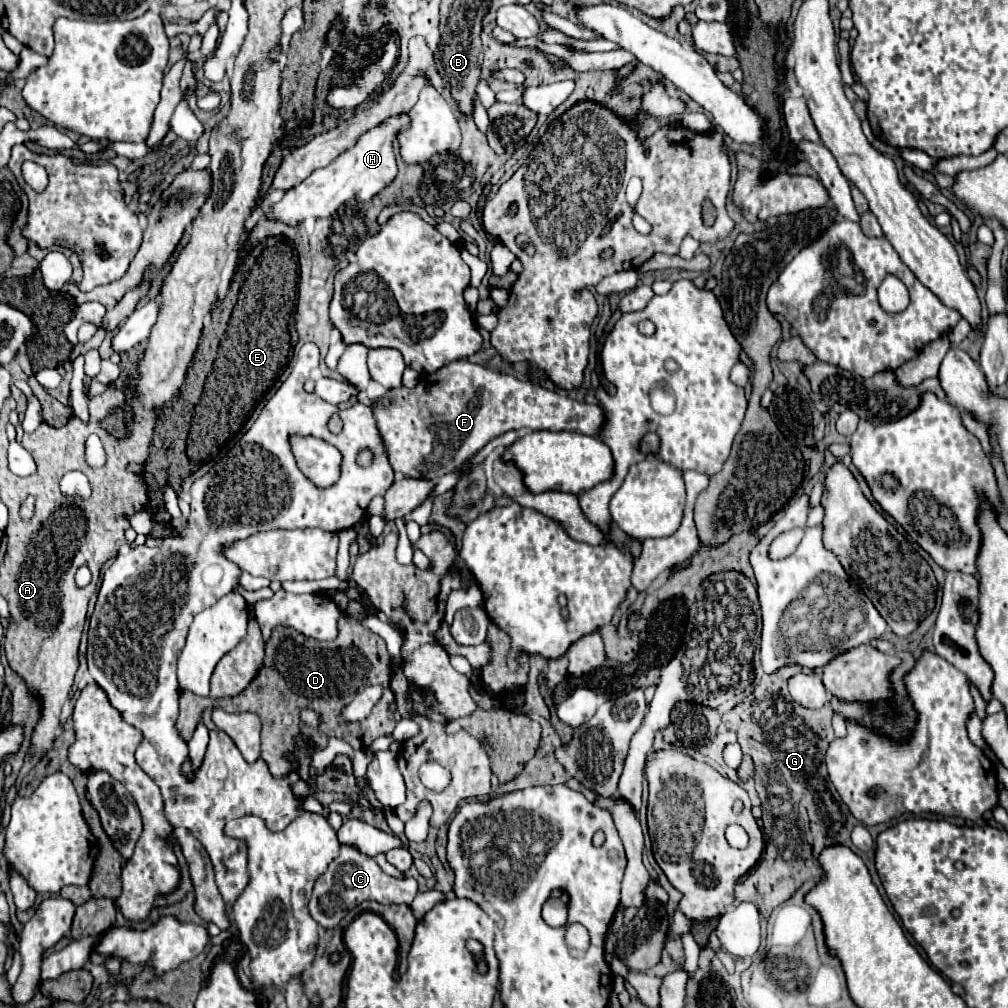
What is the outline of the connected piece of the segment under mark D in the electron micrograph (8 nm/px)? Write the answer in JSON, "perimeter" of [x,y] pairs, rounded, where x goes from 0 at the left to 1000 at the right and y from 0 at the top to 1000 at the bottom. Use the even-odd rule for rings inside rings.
{"perimeter":[[[339,609],[335,615],[335,633],[331,637],[308,635],[292,623],[274,623],[270,633],[264,637],[262,661],[252,673],[252,677],[238,688],[226,694],[216,694],[214,700],[224,706],[252,706],[260,712],[260,754],[266,758],[270,770],[280,772],[296,764],[296,756],[286,754],[286,746],[296,740],[296,730],[304,730],[312,744],[321,744],[325,730],[313,730],[312,722],[298,716],[296,708],[302,700],[310,700],[319,708],[321,724],[327,730],[339,732],[353,744],[363,744],[375,730],[387,728],[391,724],[391,708],[385,702],[391,696],[391,687],[387,685],[389,655],[385,651],[381,635],[369,625],[355,619],[347,609]],[[367,679],[379,679],[381,688],[375,696],[383,698],[383,704],[371,706],[357,718],[335,718],[335,706],[345,698],[355,687]]]}

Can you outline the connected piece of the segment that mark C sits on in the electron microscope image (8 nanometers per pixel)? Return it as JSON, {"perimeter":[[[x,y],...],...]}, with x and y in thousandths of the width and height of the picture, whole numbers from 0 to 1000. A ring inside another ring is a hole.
{"perimeter":[[[347,837],[337,839],[337,847],[325,857],[325,863],[313,873],[310,891],[308,891],[308,907],[319,921],[331,921],[341,911],[343,903],[371,893],[377,897],[407,897],[413,889],[415,877],[411,871],[391,871],[379,865],[369,849],[359,847],[355,841]]]}

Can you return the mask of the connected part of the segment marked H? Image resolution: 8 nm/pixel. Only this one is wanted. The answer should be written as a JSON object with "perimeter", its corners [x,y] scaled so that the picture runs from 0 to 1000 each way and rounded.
{"perimeter":[[[397,111],[375,125],[367,127],[363,133],[359,133],[353,143],[339,151],[333,159],[329,159],[325,165],[315,167],[310,171],[302,181],[298,181],[294,187],[288,187],[284,194],[270,206],[270,214],[284,220],[284,222],[296,222],[302,216],[317,216],[327,214],[335,208],[337,202],[341,202],[347,196],[355,198],[367,198],[373,194],[381,185],[385,185],[393,175],[393,153],[391,153],[391,139],[399,129],[407,127],[407,113]]]}

